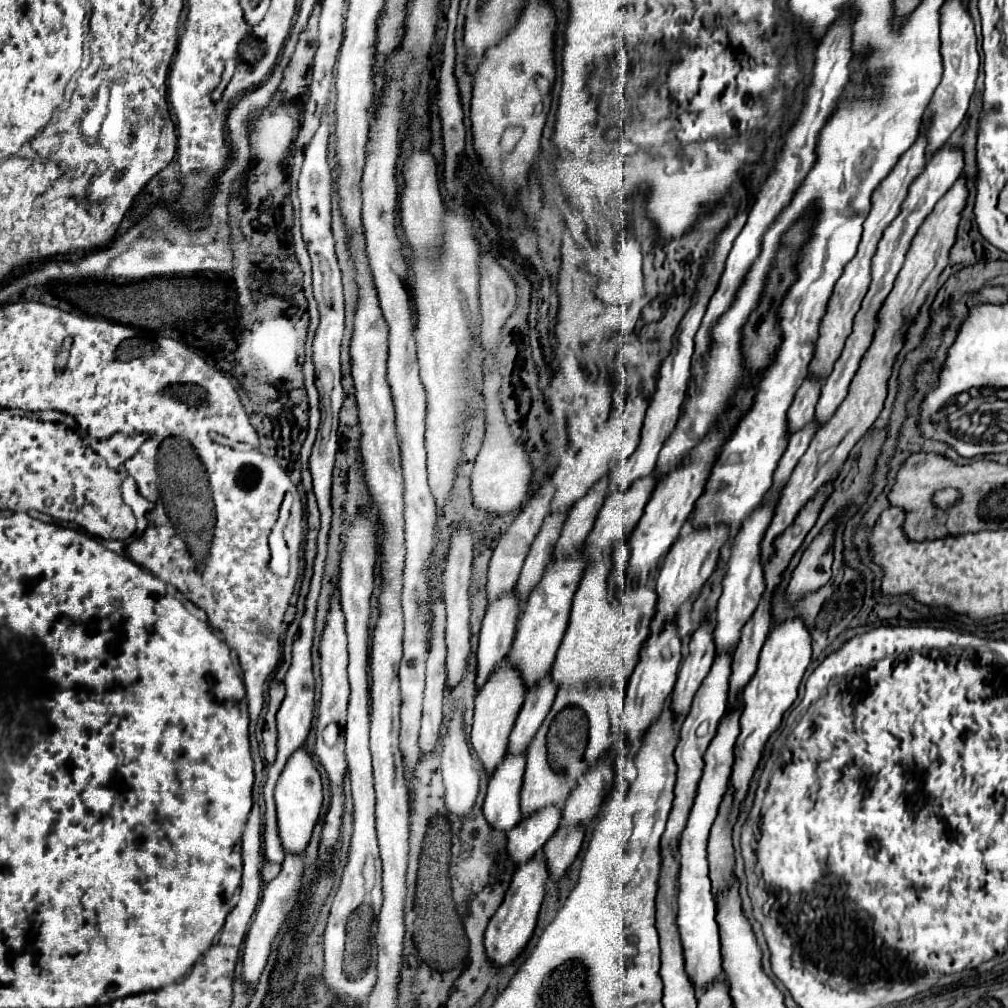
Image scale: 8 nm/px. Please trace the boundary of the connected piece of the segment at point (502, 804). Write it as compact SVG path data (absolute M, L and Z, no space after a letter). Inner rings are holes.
M508 755L488 781L484 817L492 829L510 831L520 823L520 783L524 775L524 755Z

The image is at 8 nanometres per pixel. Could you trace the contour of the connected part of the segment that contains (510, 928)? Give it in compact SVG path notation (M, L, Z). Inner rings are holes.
M538 853L532 861L524 863L524 867L516 869L510 889L508 889L508 895L506 895L504 903L500 905L500 909L496 911L496 915L490 919L486 933L484 933L486 957L490 963L494 963L494 967L504 967L504 965L512 963L524 951L526 943L530 941L534 925L536 925L538 909L542 905L546 879L548 879L548 869L542 859L542 853Z

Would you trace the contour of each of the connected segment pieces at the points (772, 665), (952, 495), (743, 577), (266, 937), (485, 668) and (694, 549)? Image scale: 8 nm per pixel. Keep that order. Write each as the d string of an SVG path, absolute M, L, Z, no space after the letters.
M792 619L782 625L776 625L762 647L758 671L752 677L752 683L748 683L748 687L744 689L744 711L740 715L740 735L734 745L734 765L732 765L730 783L734 789L732 795L734 795L736 815L732 825L736 823L740 815L740 807L746 801L752 775L758 769L758 763L762 759L762 753L770 735L780 727L782 715L798 697L798 687L806 667L810 665L810 655L812 655L812 645L808 639L808 631L804 631L804 623L800 623L800 619Z
M944 489L944 491L938 491L932 495L932 503L938 507L938 509L948 509L952 507L952 503L958 503L962 499L962 493L956 491L956 489Z
M768 503L768 507L756 507L754 515L750 515L748 523L740 529L740 535L736 537L736 543L732 545L732 557L728 561L728 573L724 579L724 591L716 607L716 627L714 627L714 645L716 653L728 653L734 655L740 637L742 637L742 627L750 621L754 615L762 593L764 593L764 573L760 567L760 535L764 535L764 527L768 527L768 515L772 515L772 507L776 503Z
M286 855L284 863L282 863L282 871L280 875L266 883L266 889L264 889L264 895L262 895L262 905L258 907L258 913L250 925L250 931L246 935L246 941L244 941L244 955L242 955L242 973L240 973L240 979L246 983L246 985L254 985L268 961L268 955L270 955L270 947L272 947L272 941L278 933L278 929L282 927L282 923L286 921L288 913L294 909L296 901L298 901L298 893L302 889L302 871L304 871L304 855Z
M516 593L500 597L492 603L482 621L480 639L478 639L478 673L476 673L476 691L484 687L488 677L498 669L502 659L510 653L514 633L516 633Z
M686 529L686 535L676 541L676 547L666 555L664 567L660 569L656 577L656 595L658 595L658 605L656 613L650 621L650 633L658 635L672 619L678 617L680 607L686 599L692 595L700 595L704 583L712 575L720 547L724 545L724 531L700 531L700 535L692 535L692 531Z

